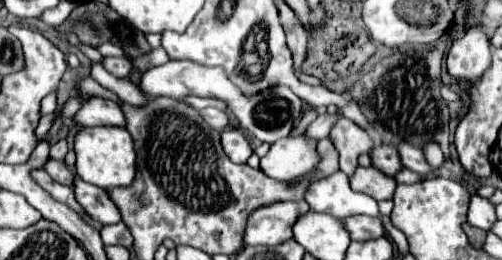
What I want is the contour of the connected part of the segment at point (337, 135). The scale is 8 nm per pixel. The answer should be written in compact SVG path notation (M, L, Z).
M342 117L338 119L332 129L330 129L330 139L340 155L340 169L346 175L352 175L352 171L358 167L358 155L360 153L370 153L374 141L354 121Z

